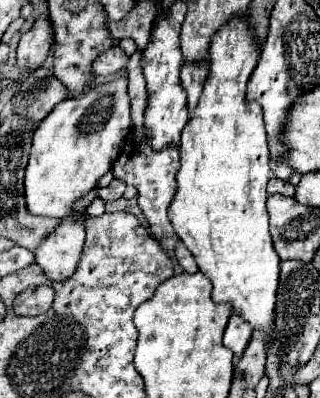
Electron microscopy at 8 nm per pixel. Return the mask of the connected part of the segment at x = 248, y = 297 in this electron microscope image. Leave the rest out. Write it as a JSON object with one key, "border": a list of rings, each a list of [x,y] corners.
{"border":[[[234,18],[218,30],[210,46],[210,74],[202,92],[202,102],[196,106],[188,124],[182,130],[180,140],[180,170],[178,170],[178,190],[170,204],[168,218],[184,242],[184,246],[196,258],[200,272],[212,282],[212,300],[216,304],[230,304],[234,312],[246,320],[252,330],[260,330],[266,340],[274,332],[276,316],[276,292],[280,258],[272,246],[272,236],[268,232],[267,184],[270,180],[270,160],[268,141],[262,108],[254,102],[246,102],[246,82],[258,62],[258,44],[250,26],[244,18]]]}

